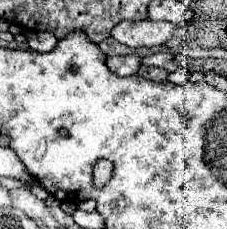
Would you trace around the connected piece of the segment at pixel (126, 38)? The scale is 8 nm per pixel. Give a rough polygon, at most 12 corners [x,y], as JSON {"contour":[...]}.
{"contour":[[124,20],[112,38],[132,48],[166,44],[170,22]]}

